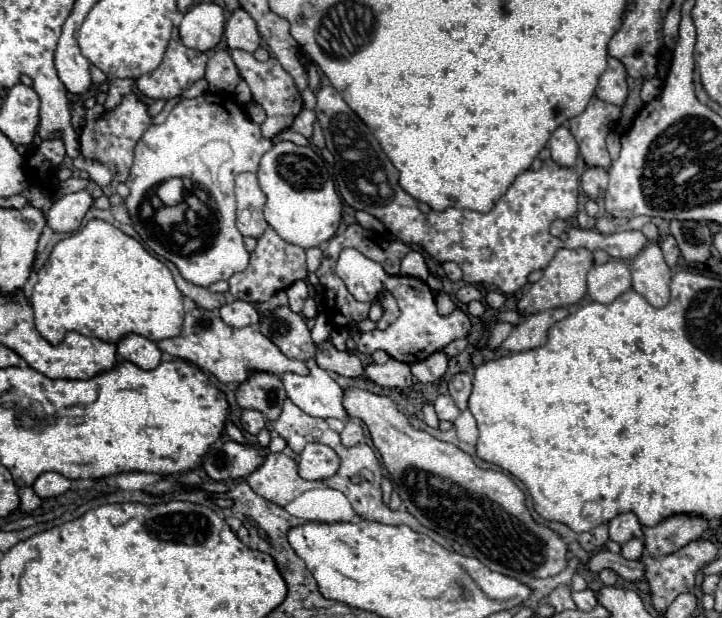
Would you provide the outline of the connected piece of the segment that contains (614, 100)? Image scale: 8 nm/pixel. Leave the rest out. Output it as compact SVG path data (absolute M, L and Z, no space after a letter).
M609 56L609 68L607 72L599 78L599 86L595 90L595 96L603 102L615 104L615 106L623 106L627 100L629 88L627 88L627 70L625 66Z

